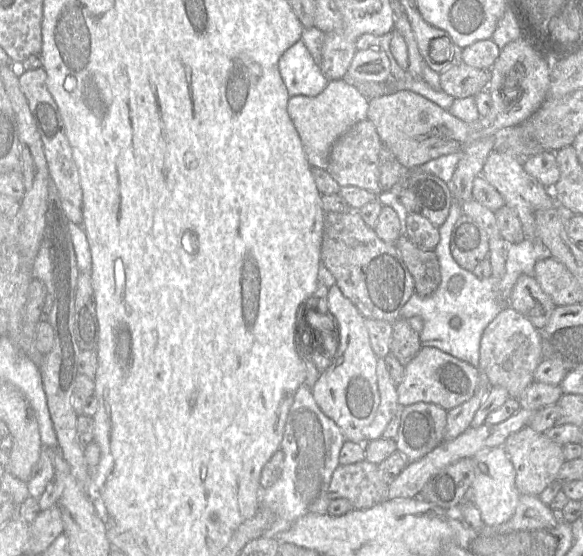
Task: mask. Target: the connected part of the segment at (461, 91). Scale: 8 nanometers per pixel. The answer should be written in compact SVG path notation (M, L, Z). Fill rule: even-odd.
M462 62L440 73L440 88L455 99L465 98L486 90L490 80L490 69L477 69Z

